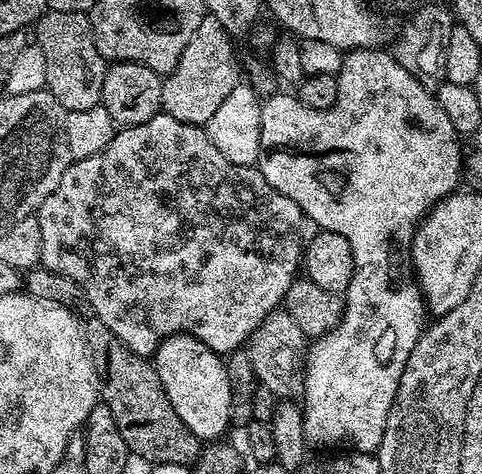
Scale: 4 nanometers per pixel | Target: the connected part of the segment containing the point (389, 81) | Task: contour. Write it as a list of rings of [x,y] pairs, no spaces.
[[[385,48],[371,50],[351,50],[341,59],[341,71],[336,74],[339,96],[335,104],[326,110],[307,108],[307,104],[298,102],[292,93],[281,95],[273,94],[261,103],[261,147],[257,157],[257,171],[275,188],[275,192],[283,192],[287,200],[295,200],[301,209],[302,215],[311,217],[323,230],[339,232],[347,236],[347,244],[351,244],[351,252],[355,260],[355,268],[351,276],[351,284],[345,289],[343,301],[345,310],[341,314],[341,322],[331,332],[322,338],[312,339],[305,356],[305,393],[303,395],[303,428],[305,438],[314,447],[317,446],[345,446],[350,451],[359,454],[373,454],[383,440],[383,432],[387,428],[387,416],[393,407],[393,401],[399,388],[399,380],[403,376],[403,368],[421,338],[421,331],[427,325],[427,307],[425,299],[421,297],[421,288],[411,269],[410,250],[413,241],[413,232],[417,229],[422,218],[432,210],[437,202],[441,202],[449,194],[458,189],[457,181],[463,178],[463,149],[462,139],[455,128],[451,128],[451,120],[443,108],[439,108],[437,95],[428,86],[424,86],[399,60]]]

